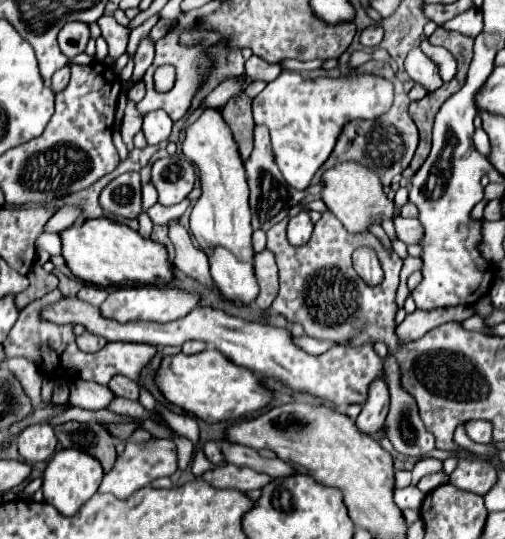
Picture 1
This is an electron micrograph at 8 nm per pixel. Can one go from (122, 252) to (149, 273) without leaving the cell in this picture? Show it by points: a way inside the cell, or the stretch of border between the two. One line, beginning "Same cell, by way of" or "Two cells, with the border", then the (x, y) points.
Same cell, by way of (146, 273)

